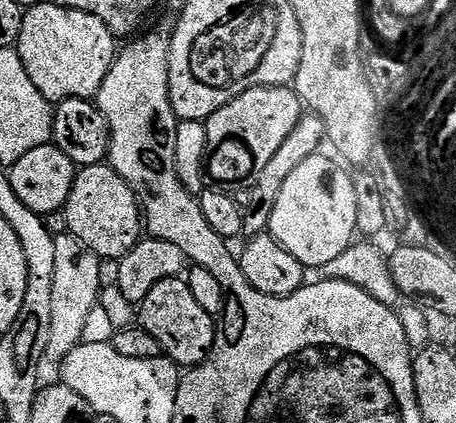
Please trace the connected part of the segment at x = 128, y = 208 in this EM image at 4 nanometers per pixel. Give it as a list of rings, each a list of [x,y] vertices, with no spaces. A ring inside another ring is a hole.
[[[110,165],[79,168],[63,211],[73,238],[100,259],[120,260],[142,239],[140,201],[132,186]]]

